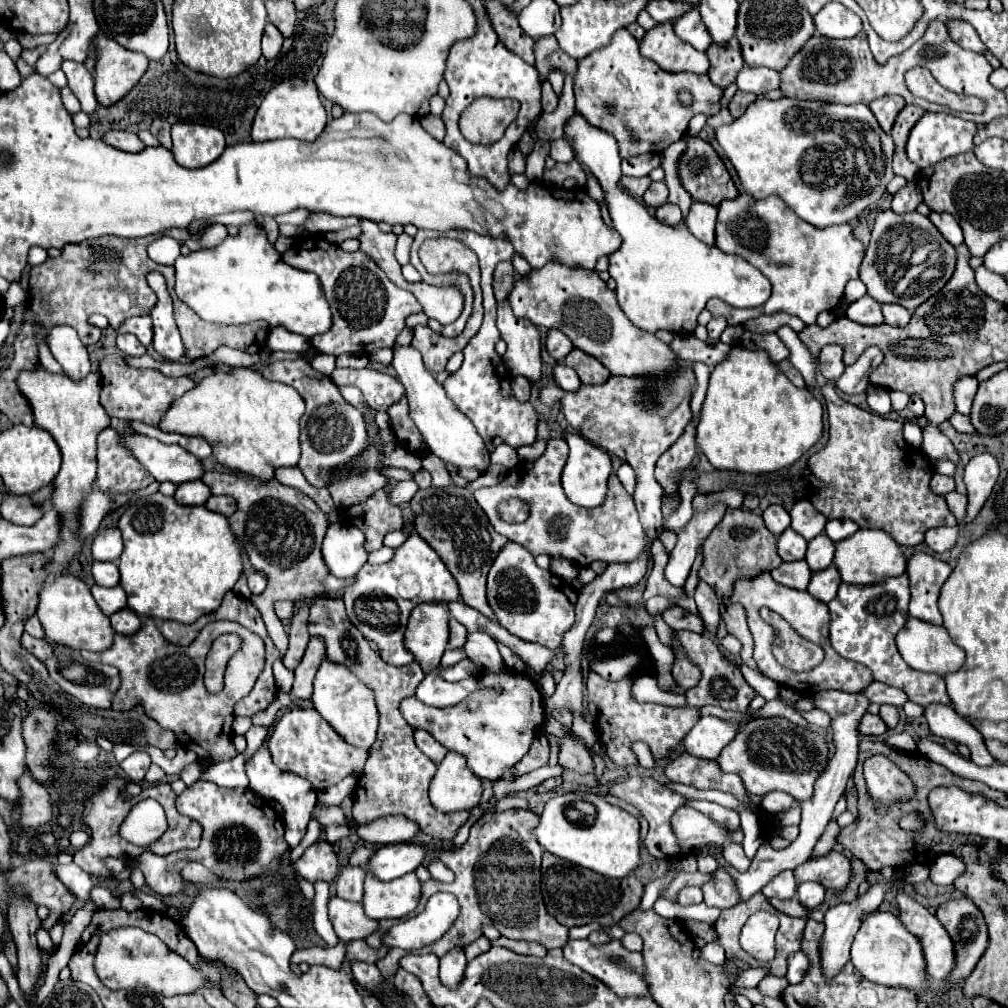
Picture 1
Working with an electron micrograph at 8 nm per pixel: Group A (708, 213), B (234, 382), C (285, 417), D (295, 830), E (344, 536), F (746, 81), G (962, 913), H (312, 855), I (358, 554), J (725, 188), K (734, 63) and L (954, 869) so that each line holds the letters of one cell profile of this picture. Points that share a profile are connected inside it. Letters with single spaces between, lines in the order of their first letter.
A
B C
D
E I
F
G
H
J
K
L

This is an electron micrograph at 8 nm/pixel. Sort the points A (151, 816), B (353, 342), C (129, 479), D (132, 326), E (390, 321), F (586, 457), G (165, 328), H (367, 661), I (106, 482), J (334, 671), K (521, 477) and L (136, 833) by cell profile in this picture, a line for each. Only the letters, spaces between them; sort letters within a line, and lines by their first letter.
A L
B E
C I
D
F
G
H
J
K

